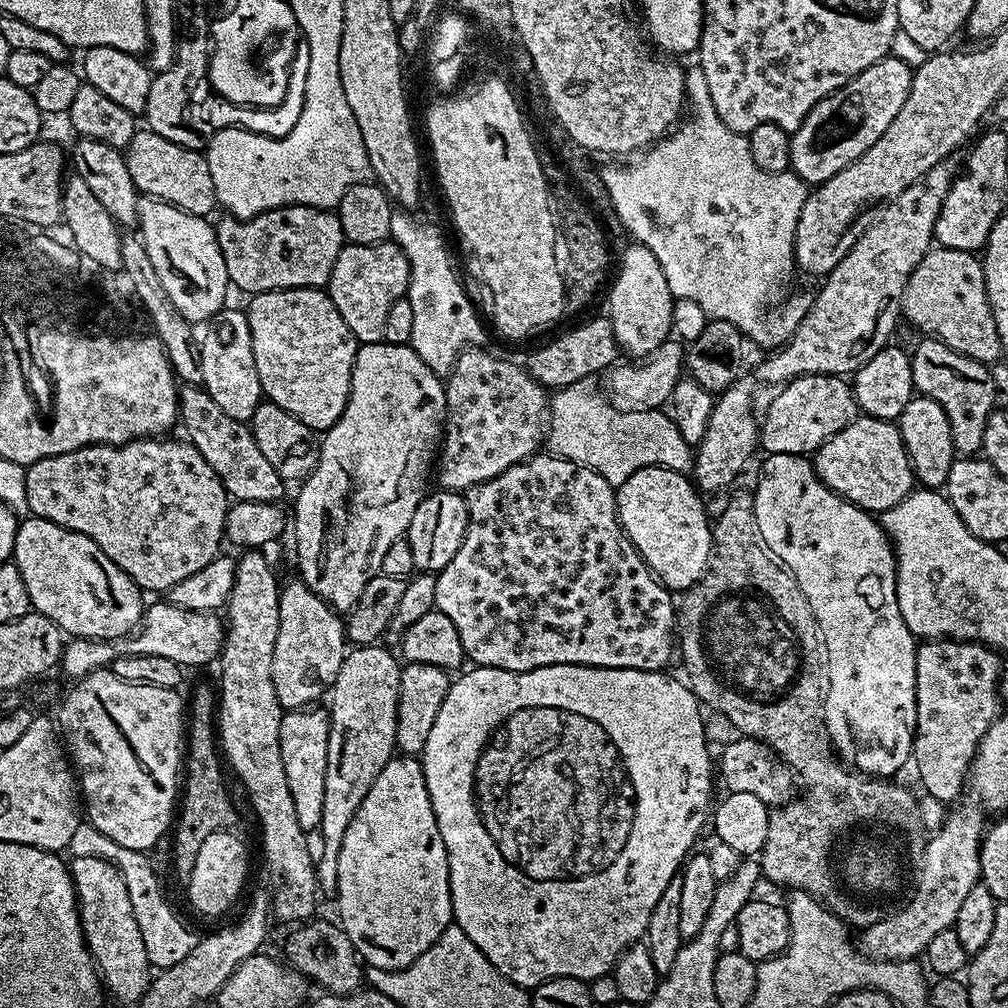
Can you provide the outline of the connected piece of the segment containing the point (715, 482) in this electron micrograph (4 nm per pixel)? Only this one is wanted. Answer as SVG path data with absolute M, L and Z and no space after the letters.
M745 378L715 397L710 414L710 426L706 426L702 442L694 448L691 475L701 493L713 494L731 489L731 484L739 478L740 471L747 466L748 459L758 452L758 408L756 412L755 406L752 405L752 395L755 392L755 382L751 378Z

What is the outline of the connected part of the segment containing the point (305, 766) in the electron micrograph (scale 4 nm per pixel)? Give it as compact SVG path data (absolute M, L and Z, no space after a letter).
M323 707L285 711L280 727L282 766L286 770L286 782L290 782L290 798L294 798L298 826L302 826L308 834L315 833L322 822L322 794L326 790L326 750L329 742L328 714Z

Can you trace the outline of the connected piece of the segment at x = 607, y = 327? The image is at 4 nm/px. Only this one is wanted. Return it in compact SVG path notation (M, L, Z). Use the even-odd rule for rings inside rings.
M611 319L592 320L589 324L584 324L581 328L572 328L569 332L561 334L557 340L552 340L549 344L544 344L532 357L526 361L526 367L531 372L534 379L539 380L545 390L559 390L568 388L572 384L577 384L580 380L599 377L599 372L607 373L609 369L617 363L616 352L618 345L614 338Z

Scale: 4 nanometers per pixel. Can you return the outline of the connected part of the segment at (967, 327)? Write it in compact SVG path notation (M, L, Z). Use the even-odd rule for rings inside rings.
M933 246L918 262L914 274L910 274L908 285L904 291L902 316L909 320L925 337L941 340L950 350L962 354L966 358L974 358L979 364L995 365L995 360L1002 356L1000 339L994 322L994 314L990 310L990 298L986 294L986 278L984 265L973 253Z

